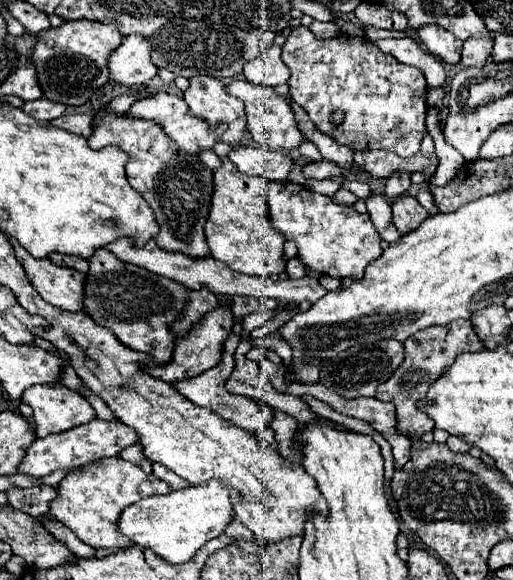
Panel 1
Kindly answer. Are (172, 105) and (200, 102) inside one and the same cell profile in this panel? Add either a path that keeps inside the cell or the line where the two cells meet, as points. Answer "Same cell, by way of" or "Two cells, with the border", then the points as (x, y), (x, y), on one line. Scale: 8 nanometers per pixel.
Two cells, with the border (182, 94), (190, 113), (194, 117), (203, 119), (213, 130), (216, 130), (219, 126), (227, 126), (227, 129), (220, 137), (221, 140)

